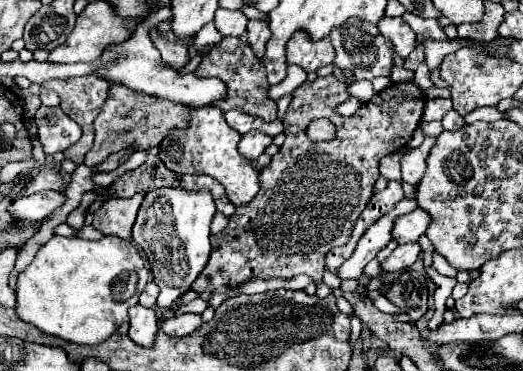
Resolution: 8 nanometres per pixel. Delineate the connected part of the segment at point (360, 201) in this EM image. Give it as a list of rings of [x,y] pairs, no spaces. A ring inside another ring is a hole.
[[[330,74],[326,78],[316,78],[314,82],[304,82],[300,88],[294,90],[294,98],[284,116],[286,140],[280,152],[272,156],[270,166],[266,166],[260,172],[258,196],[250,204],[238,206],[236,214],[230,218],[228,228],[212,236],[210,260],[206,268],[202,270],[202,274],[194,280],[194,286],[190,286],[190,290],[198,294],[206,290],[220,294],[220,292],[230,292],[238,288],[244,280],[250,280],[250,278],[264,278],[264,280],[294,278],[298,274],[308,274],[310,278],[314,278],[316,284],[322,282],[326,254],[336,246],[348,244],[356,218],[366,208],[372,196],[374,182],[380,176],[378,162],[386,154],[408,144],[408,140],[412,138],[412,132],[418,128],[422,120],[422,112],[426,104],[424,92],[414,82],[402,82],[402,84],[392,84],[380,94],[374,94],[372,100],[366,102],[352,116],[340,116],[336,112],[336,106],[342,104],[350,96],[348,86],[350,86],[348,82],[340,82],[336,74]],[[316,118],[328,118],[336,126],[336,136],[332,140],[314,142],[306,136],[308,124]]]

